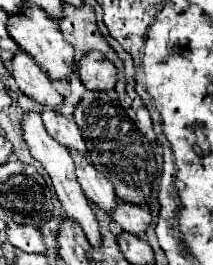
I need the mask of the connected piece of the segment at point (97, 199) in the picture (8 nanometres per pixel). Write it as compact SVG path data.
M68 149L72 159L74 159L74 165L76 165L76 179L78 183L82 185L86 197L96 203L104 213L112 213L116 209L116 193L112 191L112 183L108 183L108 177L100 175L94 165L90 163L88 157L80 155L76 149Z

